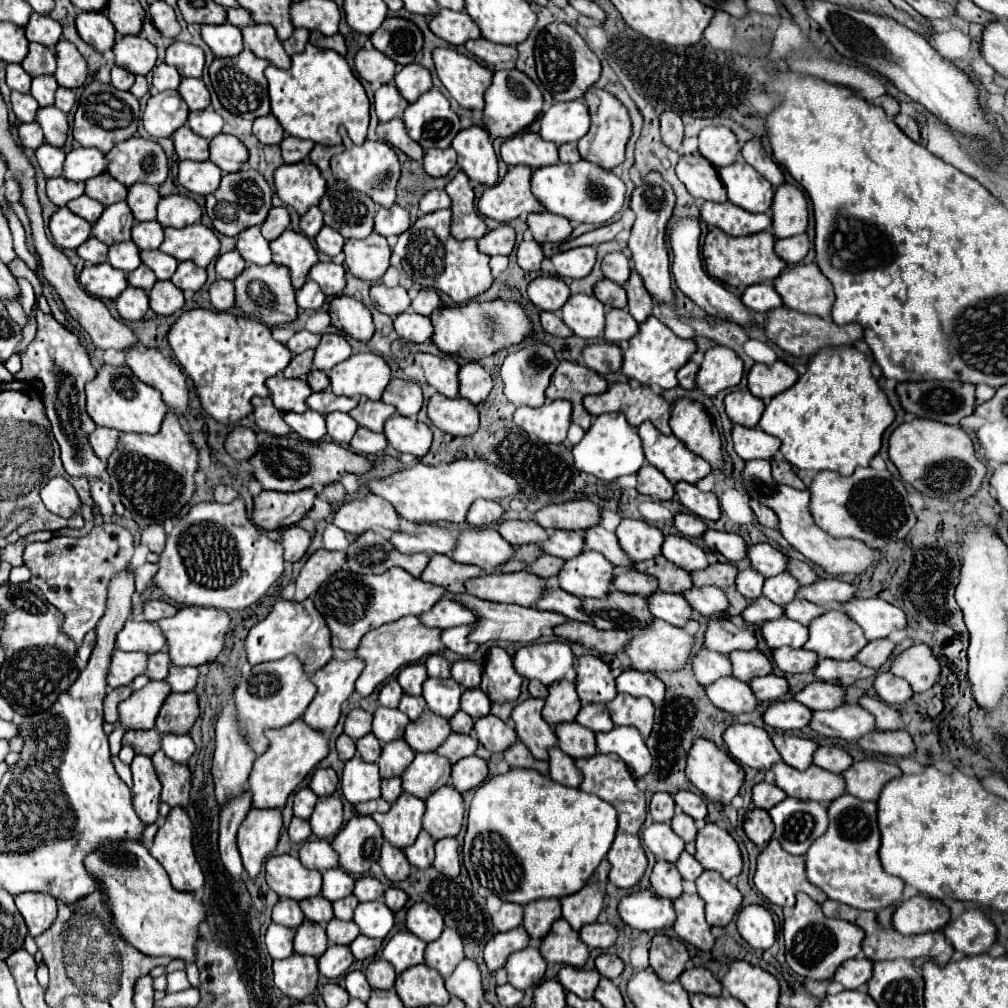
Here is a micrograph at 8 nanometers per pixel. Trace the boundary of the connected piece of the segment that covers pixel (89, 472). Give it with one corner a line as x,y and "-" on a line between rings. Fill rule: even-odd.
37,309
37,337
29,343
27,351
35,351
35,377
43,381
43,403
47,417
53,427
53,435
61,447
61,461
69,475
73,477
105,477
105,463
97,459
91,445
87,443
89,433
97,427
85,411
85,383
95,377
95,367
91,365
87,349
79,343
77,335
69,333
59,325
53,315

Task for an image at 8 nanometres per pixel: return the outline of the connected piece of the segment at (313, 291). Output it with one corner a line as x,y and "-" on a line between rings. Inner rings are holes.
311,279
305,281
305,285
295,293
295,297
297,297
297,305
301,309
319,309
325,303
325,293

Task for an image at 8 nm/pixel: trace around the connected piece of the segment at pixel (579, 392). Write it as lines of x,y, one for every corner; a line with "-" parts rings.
561,361
557,371
551,377
551,385
547,387
547,399
567,399
573,405
573,423
581,425
583,431
591,427
591,415
583,407
583,397
591,393
607,391
605,377
595,371
579,365

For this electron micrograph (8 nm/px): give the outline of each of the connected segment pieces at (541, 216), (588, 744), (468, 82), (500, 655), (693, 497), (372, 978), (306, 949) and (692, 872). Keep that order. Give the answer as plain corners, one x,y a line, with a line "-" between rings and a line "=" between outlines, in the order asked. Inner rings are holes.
543,211
543,213
531,213
527,217
527,225
535,237
537,243
563,243
569,239
573,227
569,219
=
559,723
555,727
555,735
559,739
559,747
563,753
571,755
573,759
591,757
597,753
595,745
595,733
587,727
581,727
579,723
=
433,49
435,71
449,95
465,109
483,109
483,93
491,85
491,69
455,49
=
493,645
487,653
483,665
483,681
481,689
489,695
491,701
515,701
521,689
521,675
513,669
511,657
503,647
=
685,481
675,485
677,497
683,503
683,507
691,513
695,513
701,519
709,519
709,521
717,521
721,517
721,507
719,507
719,499
715,497
715,493
703,493
699,491
695,485
689,485
=
377,959
367,965
365,977
373,989
393,989
397,973
391,963
387,963
385,959
=
305,919
297,929
295,929
295,953
299,955
311,955
319,959
325,949
327,949
327,935
325,929
319,923
311,923
=
687,851
681,853
681,857
677,859
675,865
677,865
677,869
685,881
695,881
703,873
703,867
699,865
699,861
693,855
689,855

